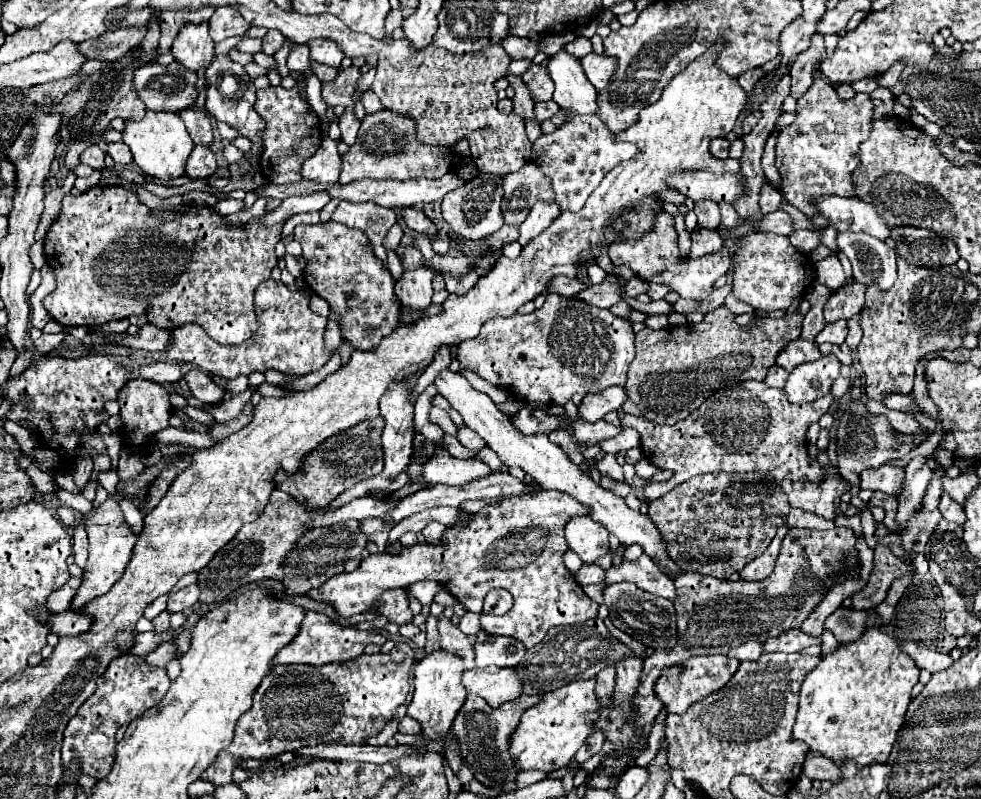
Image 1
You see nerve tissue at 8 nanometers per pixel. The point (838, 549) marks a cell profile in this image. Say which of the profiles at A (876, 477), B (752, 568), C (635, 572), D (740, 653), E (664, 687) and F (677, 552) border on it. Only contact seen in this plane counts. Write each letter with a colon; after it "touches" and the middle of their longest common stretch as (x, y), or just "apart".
A: apart
B: touches (774, 562)
C: touches (675, 590)
D: touches (743, 643)
E: touches (676, 664)
F: touches (705, 574)

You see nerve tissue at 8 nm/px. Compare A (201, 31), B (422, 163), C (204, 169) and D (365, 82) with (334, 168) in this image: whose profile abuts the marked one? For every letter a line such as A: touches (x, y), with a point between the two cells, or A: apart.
A: apart
B: touches (341, 169)
C: apart
D: apart

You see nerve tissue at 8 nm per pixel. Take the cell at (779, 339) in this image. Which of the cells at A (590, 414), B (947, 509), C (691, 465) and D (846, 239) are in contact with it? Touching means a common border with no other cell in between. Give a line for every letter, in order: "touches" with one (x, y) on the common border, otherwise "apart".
A: touches (626, 396)
B: apart
C: touches (696, 408)
D: apart

